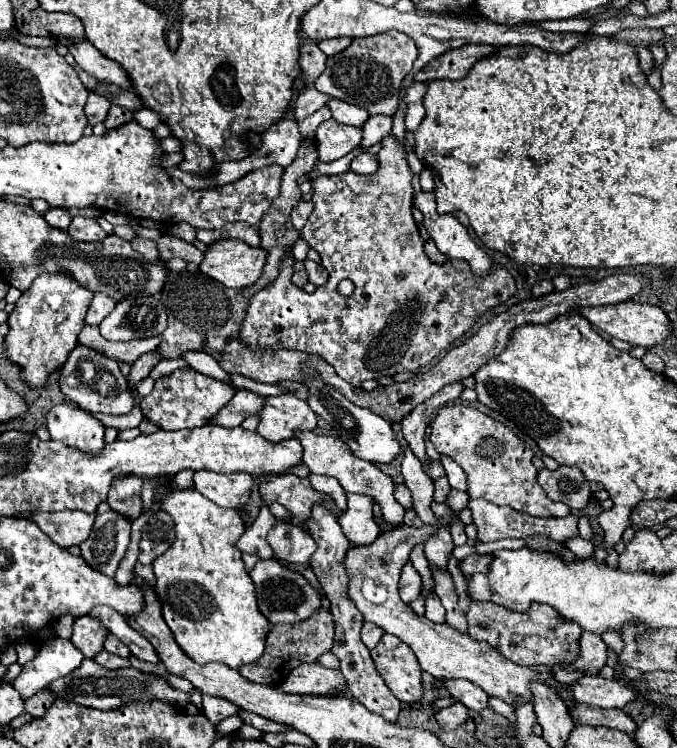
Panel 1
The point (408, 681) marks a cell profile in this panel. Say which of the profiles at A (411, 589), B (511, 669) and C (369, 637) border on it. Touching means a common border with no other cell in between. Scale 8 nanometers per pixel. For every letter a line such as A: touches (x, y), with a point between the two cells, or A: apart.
A: apart
B: touches (407, 647)
C: touches (377, 643)

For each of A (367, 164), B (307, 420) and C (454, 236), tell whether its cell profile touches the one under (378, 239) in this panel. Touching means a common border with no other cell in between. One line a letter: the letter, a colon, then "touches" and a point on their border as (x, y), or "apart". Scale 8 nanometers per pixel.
A: touches (370, 173)
B: apart
C: touches (471, 268)

